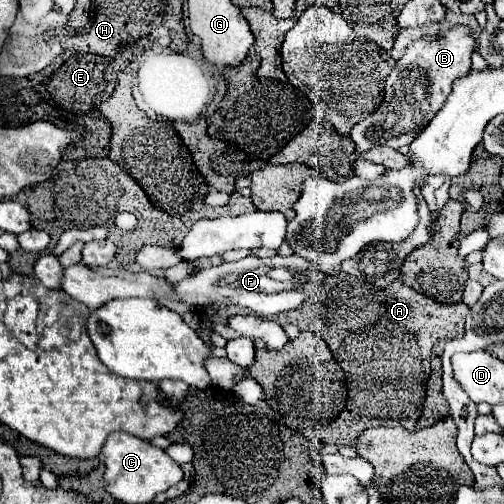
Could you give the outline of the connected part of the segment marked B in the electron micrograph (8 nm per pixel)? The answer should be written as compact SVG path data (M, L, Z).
M453 25L437 37L411 41L402 58L397 59L395 69L385 83L383 105L351 129L349 137L353 139L357 151L369 151L375 145L389 145L393 149L409 145L415 135L427 126L431 115L443 107L447 95L451 93L453 81L471 69L471 53L477 49L477 41L467 25Z

